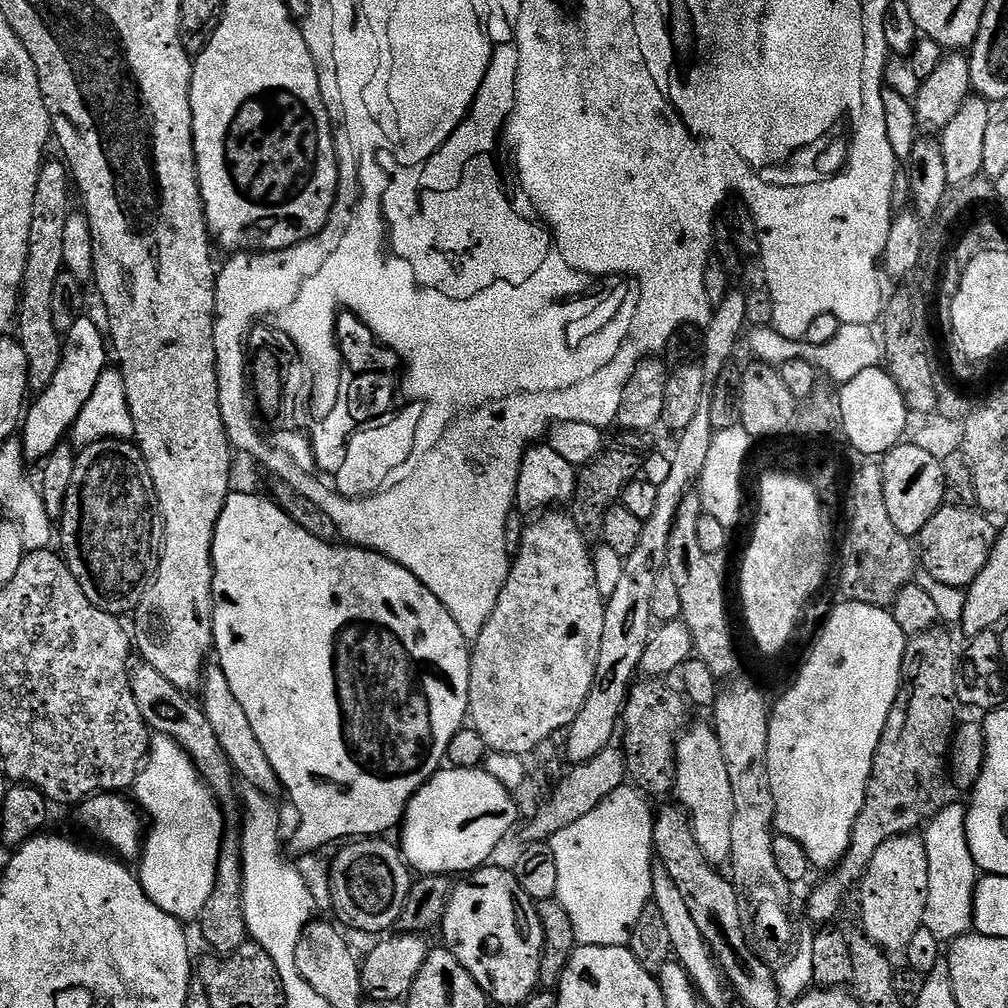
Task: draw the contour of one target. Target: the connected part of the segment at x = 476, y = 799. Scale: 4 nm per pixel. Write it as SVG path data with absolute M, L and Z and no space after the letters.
M444 766L441 767L440 771L435 772L435 774L408 799L408 808L404 811L404 819L402 821L402 833L404 832L402 851L404 858L408 862L409 869L415 870L417 873L425 876L447 876L449 874L455 874L454 872L471 874L475 872L476 869L485 867L485 865L491 861L488 859L495 854L496 847L503 842L504 835L515 826L516 822L518 823L518 815L513 793L506 786L502 786L502 782L498 782L498 778L492 778L488 772L484 771L483 767L453 768L451 766Z

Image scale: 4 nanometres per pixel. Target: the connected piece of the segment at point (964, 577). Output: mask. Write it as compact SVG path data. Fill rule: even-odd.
M945 503L944 507L934 514L934 518L926 522L919 534L918 560L922 568L948 586L967 590L974 578L982 574L986 558L990 558L990 550L994 550L998 528L991 522L993 523L983 511L975 507L963 508Z

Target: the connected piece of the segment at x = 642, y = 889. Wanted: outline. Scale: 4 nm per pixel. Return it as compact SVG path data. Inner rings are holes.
M635 787L619 788L614 790L614 794L610 794L610 798L606 798L598 807L590 810L590 814L586 814L586 818L578 818L578 822L566 826L566 830L558 830L558 834L552 836L550 843L554 850L554 862L558 865L558 890L555 899L559 900L562 910L566 910L566 914L570 914L570 922L574 922L577 945L625 947L631 941L633 926L638 922L638 918L642 918L642 910L652 900L652 866L654 863L652 825L654 823L654 812L653 809L648 809L647 802L649 803L645 793Z

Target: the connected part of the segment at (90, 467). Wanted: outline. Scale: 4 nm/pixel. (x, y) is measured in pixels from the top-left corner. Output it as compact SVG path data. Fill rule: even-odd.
M99 440L93 444L85 444L77 451L74 474L66 493L64 512L58 519L58 544L59 542L68 569L74 574L74 578L78 578L78 586L82 586L86 598L90 598L94 606L113 614L125 614L124 612L131 613L140 605L140 599L144 597L146 590L156 579L156 572L160 569L160 549L164 547L164 519L160 513L160 505L156 503L156 489L152 487L144 455L132 440Z

